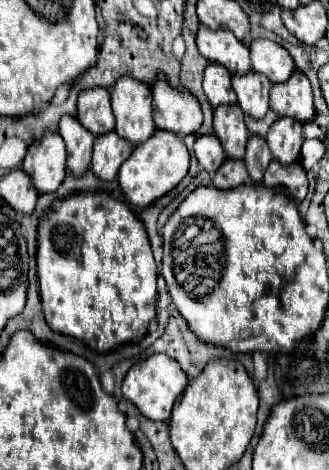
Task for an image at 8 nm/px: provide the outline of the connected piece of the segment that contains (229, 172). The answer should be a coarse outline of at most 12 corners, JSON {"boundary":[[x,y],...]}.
{"boundary":[[226,159],[214,173],[218,189],[248,181],[244,161]]}

